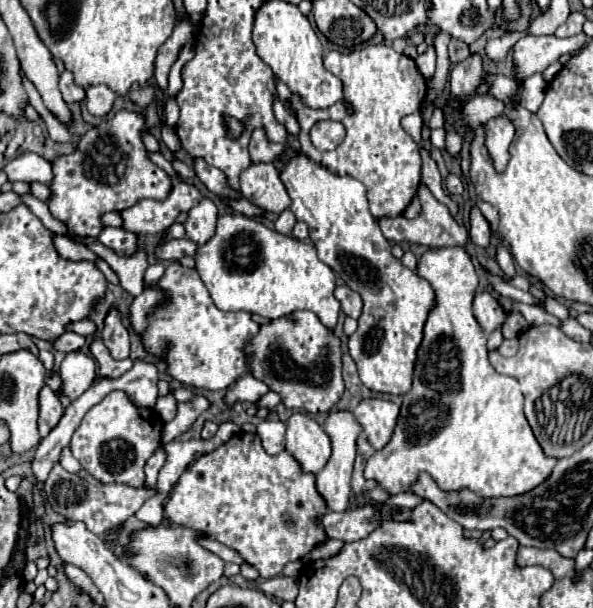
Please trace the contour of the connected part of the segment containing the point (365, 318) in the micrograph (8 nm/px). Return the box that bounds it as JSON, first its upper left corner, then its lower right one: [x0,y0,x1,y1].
[281,155,435,395]

